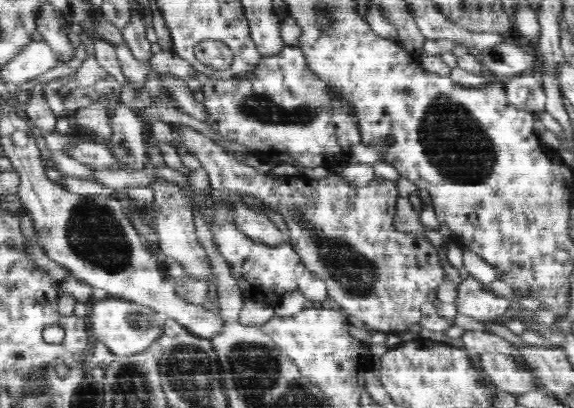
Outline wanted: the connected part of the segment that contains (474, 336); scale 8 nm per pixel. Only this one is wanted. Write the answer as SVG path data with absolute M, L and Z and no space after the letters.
M466 330L466 333L460 337L464 348L466 350L475 351L477 354L492 353L492 354L506 354L512 358L516 357L521 365L524 365L522 356L518 354L515 345L508 343L504 339L490 333L479 330Z

